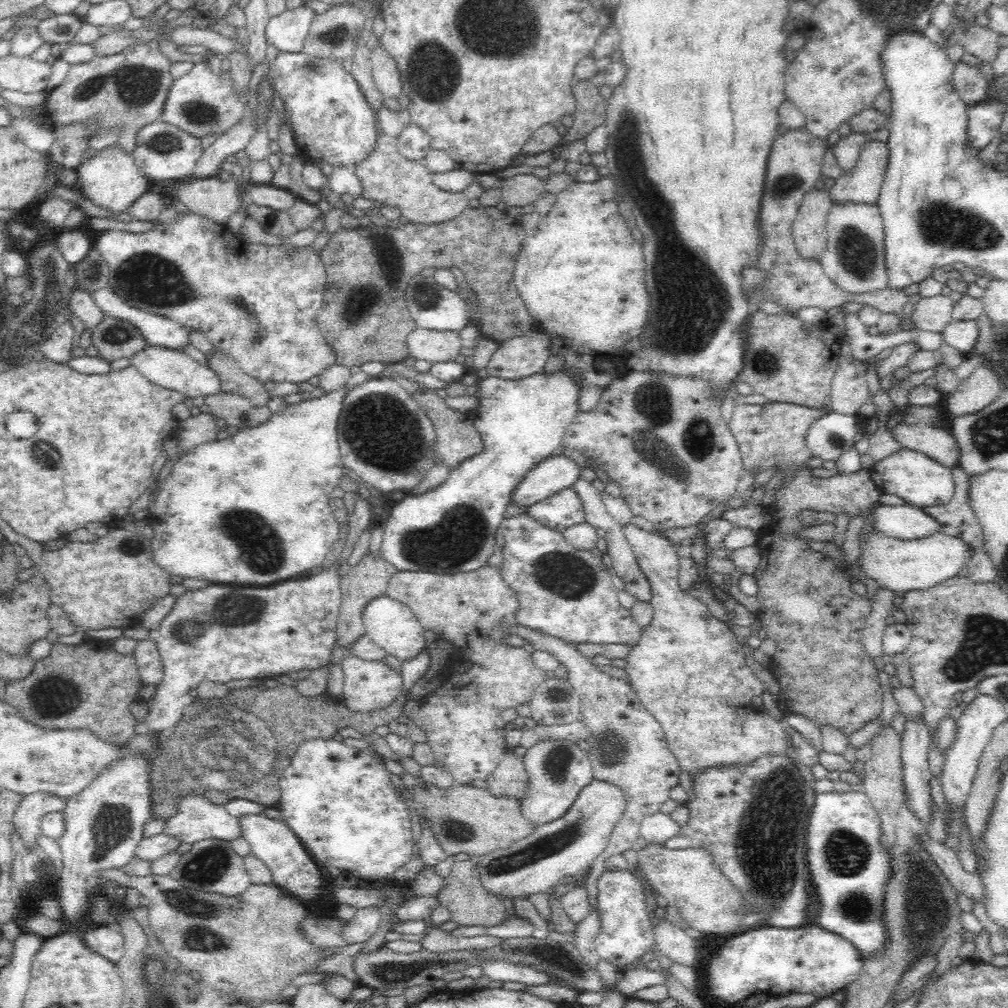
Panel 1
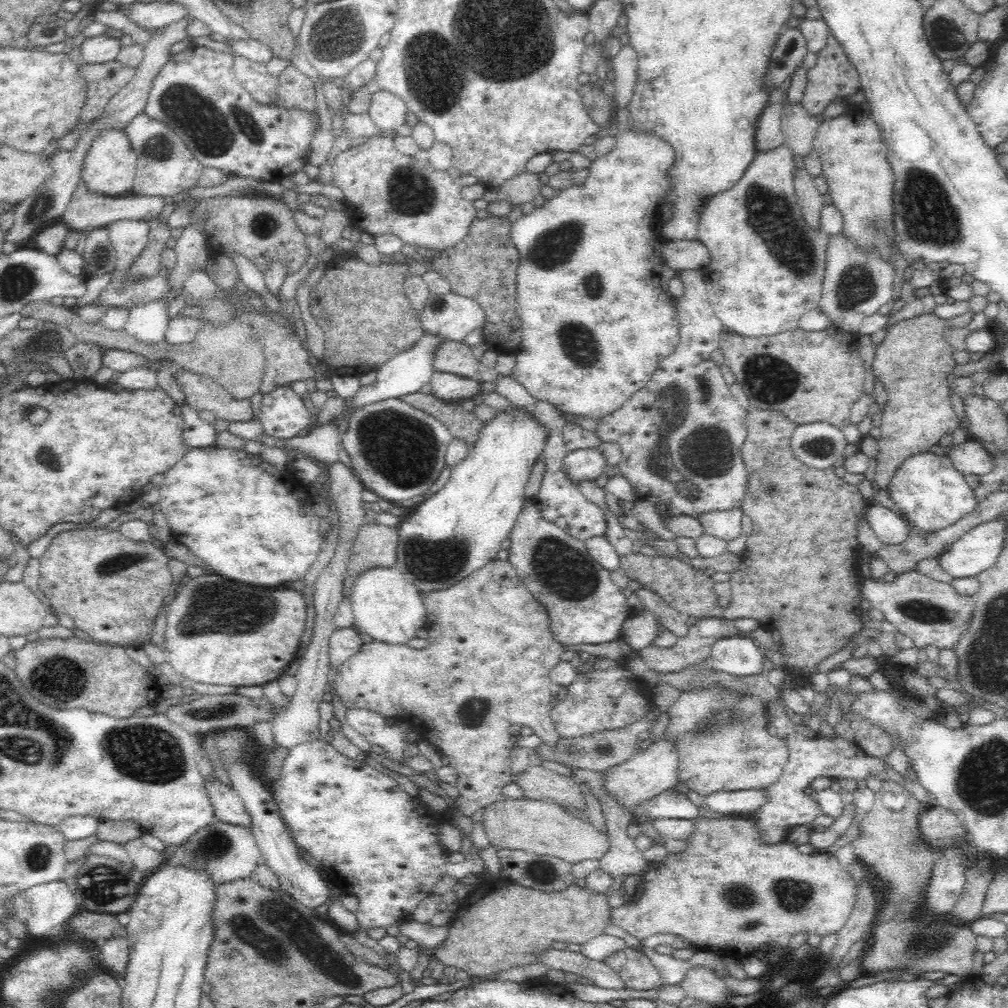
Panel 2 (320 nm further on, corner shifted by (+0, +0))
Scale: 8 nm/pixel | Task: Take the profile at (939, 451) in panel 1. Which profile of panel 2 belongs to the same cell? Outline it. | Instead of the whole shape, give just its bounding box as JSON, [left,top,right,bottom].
[947,438,996,476]

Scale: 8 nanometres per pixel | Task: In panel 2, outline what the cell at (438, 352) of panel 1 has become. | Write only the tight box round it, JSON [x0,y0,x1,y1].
[433,341,483,379]

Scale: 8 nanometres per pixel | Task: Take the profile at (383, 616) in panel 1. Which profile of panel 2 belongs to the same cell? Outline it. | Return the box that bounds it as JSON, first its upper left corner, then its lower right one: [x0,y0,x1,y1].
[349,567,427,644]

